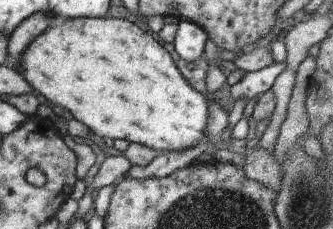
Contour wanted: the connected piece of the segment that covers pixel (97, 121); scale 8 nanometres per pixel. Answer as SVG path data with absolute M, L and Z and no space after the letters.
M121 18L64 19L42 31L20 54L17 69L40 100L70 112L73 119L103 139L125 139L154 151L181 152L199 143L208 107L203 94L192 89L167 51L148 33Z

